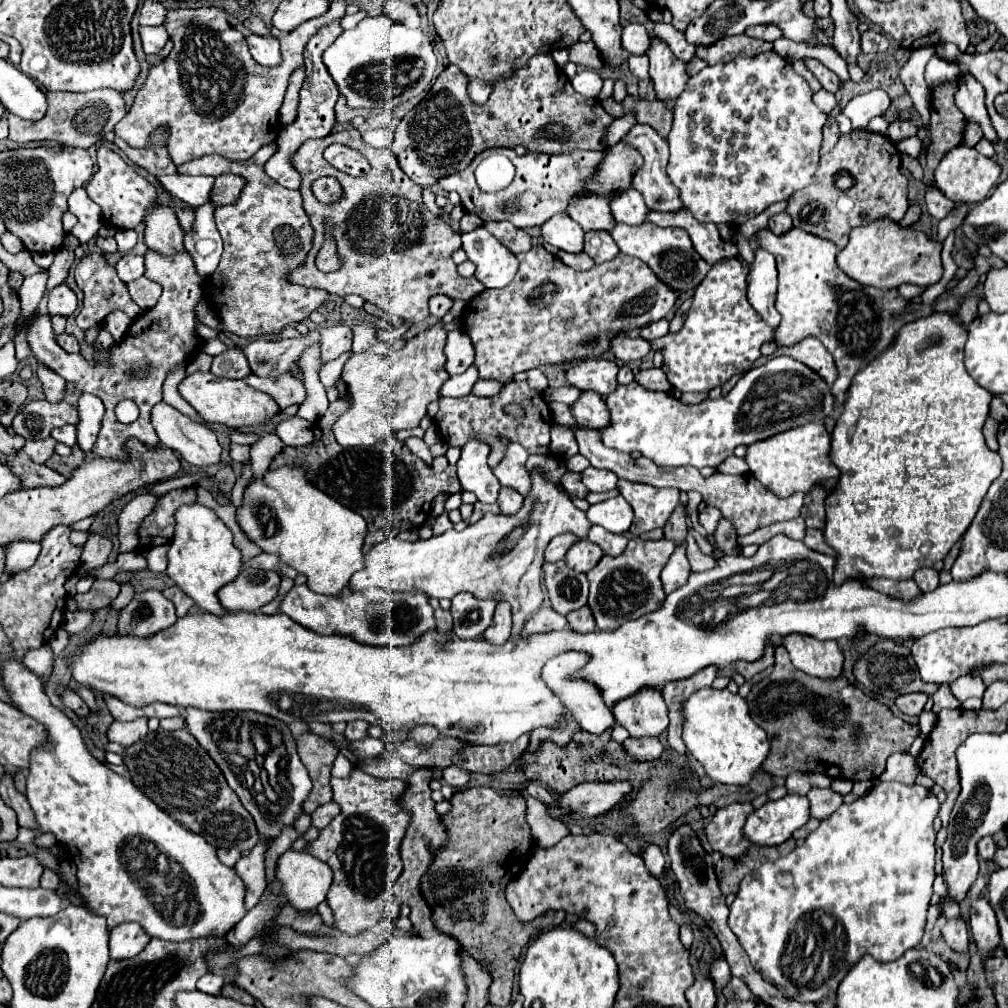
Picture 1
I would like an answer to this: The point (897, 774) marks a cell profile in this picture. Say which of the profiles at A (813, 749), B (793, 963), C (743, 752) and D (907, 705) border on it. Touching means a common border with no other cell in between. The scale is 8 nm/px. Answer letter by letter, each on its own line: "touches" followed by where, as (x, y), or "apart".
A: touches (889, 757)
B: touches (897, 781)
C: apart
D: apart

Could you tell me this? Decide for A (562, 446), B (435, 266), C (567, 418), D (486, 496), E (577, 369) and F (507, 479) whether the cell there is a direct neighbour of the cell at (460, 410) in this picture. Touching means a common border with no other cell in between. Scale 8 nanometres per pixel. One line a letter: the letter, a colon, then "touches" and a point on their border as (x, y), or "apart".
A: touches (549, 438)
B: apart
C: touches (550, 411)
D: touches (485, 442)
E: apart
F: touches (504, 449)

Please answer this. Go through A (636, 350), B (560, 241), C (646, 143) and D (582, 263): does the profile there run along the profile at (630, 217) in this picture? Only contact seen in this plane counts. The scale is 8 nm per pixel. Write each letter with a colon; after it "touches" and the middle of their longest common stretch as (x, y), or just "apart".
A: apart
B: apart
C: touches (642, 197)
D: apart

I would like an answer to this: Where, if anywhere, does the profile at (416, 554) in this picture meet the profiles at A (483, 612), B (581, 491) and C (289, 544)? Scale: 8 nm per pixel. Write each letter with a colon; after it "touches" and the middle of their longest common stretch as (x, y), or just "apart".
A: touches (476, 596)
B: touches (565, 489)
C: touches (357, 571)

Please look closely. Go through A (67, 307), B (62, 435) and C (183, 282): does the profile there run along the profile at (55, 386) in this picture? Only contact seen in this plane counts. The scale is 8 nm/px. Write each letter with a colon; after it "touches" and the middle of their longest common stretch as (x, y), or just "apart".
A: apart
B: apart
C: touches (53, 370)

